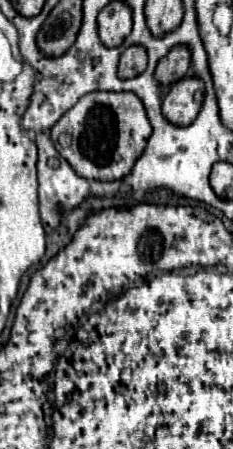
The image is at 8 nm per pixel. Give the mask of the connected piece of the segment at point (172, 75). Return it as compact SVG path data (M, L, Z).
M180 44L180 46L174 46L166 58L162 58L156 66L156 80L160 84L172 84L180 78L186 76L188 68L190 68L190 62L192 62L192 52L186 44Z

